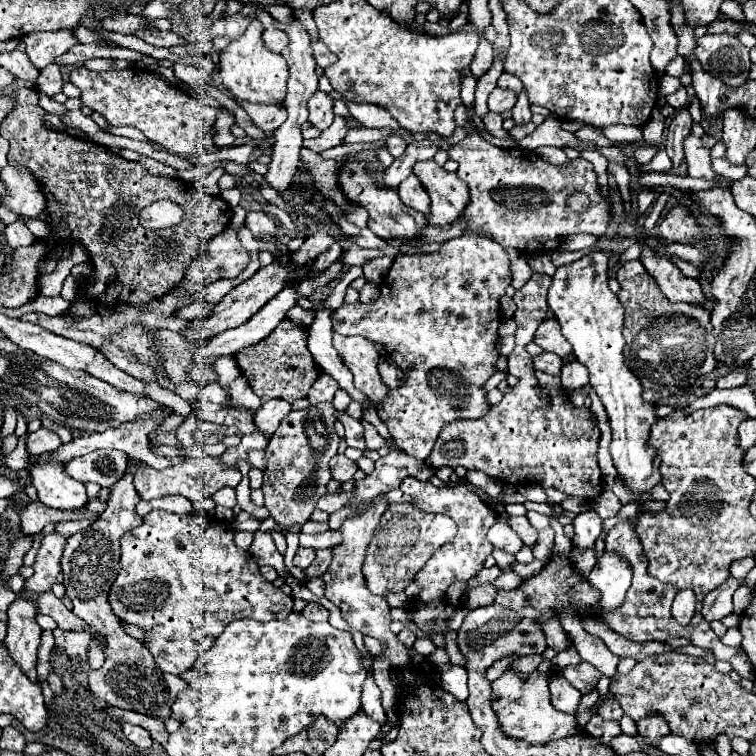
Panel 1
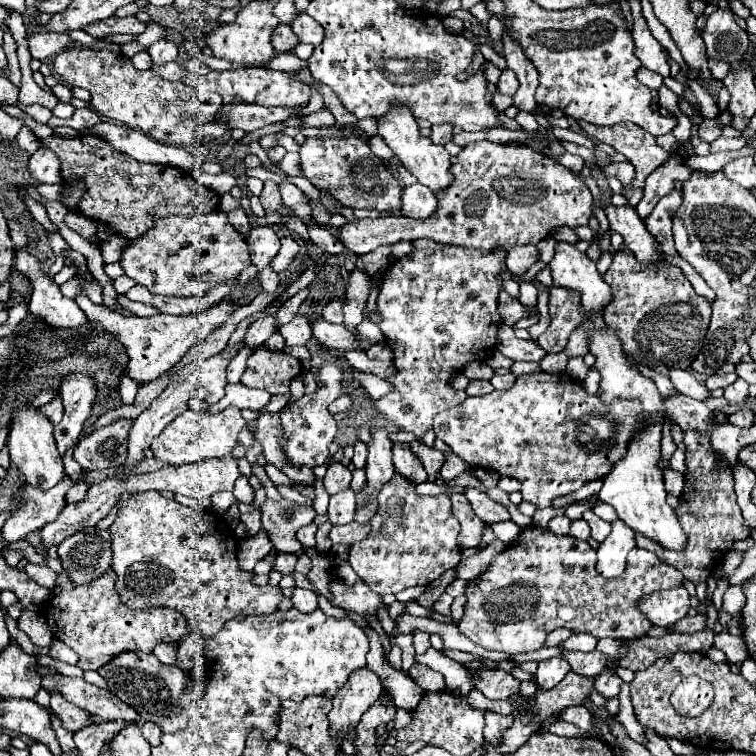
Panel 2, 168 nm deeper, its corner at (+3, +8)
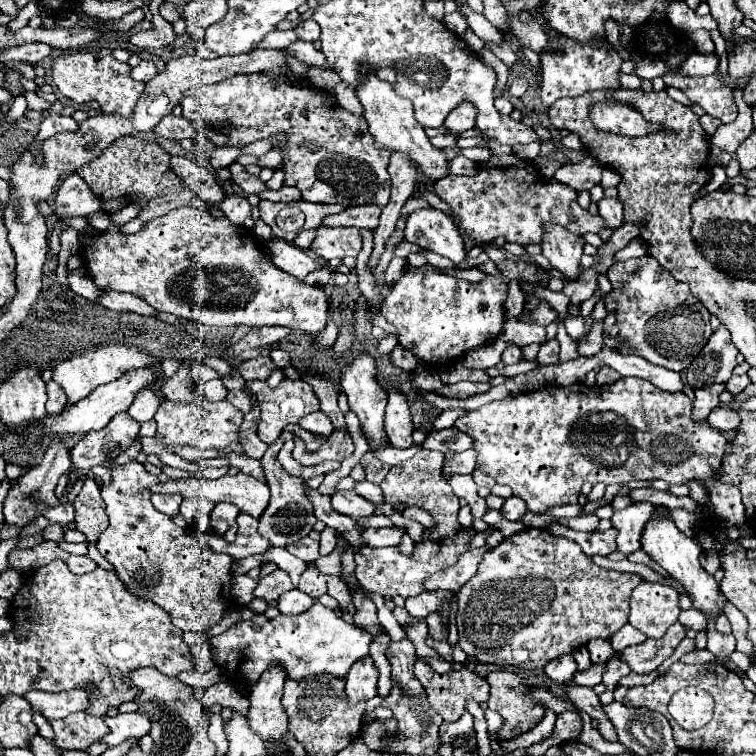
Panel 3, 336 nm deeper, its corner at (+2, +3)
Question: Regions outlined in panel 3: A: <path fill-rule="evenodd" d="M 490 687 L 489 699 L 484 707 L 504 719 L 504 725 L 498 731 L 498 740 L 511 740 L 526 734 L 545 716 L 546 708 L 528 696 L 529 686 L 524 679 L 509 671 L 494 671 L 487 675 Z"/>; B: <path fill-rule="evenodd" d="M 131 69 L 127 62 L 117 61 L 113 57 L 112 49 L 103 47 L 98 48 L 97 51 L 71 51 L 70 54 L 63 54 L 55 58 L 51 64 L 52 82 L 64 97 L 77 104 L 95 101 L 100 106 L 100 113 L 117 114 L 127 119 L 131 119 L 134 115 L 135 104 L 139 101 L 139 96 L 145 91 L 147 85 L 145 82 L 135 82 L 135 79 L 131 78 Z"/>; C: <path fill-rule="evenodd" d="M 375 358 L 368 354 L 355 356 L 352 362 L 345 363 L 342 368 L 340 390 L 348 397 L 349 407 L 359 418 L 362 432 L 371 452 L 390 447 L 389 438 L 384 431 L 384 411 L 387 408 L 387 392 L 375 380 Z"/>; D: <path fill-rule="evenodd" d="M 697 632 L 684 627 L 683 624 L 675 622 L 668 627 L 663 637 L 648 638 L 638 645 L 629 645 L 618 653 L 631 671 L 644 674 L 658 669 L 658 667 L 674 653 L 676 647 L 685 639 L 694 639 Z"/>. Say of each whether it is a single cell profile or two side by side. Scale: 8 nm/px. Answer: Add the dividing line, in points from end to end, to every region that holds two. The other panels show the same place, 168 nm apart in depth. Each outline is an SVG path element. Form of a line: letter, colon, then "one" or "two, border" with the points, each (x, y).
A: one
B: one
C: one
D: one

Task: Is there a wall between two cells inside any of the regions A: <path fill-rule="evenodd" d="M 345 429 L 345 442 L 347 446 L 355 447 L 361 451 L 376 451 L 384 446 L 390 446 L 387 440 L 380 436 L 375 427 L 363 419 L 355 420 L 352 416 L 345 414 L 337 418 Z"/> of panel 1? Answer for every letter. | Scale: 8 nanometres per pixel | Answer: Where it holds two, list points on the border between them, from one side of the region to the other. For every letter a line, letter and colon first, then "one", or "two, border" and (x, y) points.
A: two, border (359, 421), (363, 426), (365, 450)

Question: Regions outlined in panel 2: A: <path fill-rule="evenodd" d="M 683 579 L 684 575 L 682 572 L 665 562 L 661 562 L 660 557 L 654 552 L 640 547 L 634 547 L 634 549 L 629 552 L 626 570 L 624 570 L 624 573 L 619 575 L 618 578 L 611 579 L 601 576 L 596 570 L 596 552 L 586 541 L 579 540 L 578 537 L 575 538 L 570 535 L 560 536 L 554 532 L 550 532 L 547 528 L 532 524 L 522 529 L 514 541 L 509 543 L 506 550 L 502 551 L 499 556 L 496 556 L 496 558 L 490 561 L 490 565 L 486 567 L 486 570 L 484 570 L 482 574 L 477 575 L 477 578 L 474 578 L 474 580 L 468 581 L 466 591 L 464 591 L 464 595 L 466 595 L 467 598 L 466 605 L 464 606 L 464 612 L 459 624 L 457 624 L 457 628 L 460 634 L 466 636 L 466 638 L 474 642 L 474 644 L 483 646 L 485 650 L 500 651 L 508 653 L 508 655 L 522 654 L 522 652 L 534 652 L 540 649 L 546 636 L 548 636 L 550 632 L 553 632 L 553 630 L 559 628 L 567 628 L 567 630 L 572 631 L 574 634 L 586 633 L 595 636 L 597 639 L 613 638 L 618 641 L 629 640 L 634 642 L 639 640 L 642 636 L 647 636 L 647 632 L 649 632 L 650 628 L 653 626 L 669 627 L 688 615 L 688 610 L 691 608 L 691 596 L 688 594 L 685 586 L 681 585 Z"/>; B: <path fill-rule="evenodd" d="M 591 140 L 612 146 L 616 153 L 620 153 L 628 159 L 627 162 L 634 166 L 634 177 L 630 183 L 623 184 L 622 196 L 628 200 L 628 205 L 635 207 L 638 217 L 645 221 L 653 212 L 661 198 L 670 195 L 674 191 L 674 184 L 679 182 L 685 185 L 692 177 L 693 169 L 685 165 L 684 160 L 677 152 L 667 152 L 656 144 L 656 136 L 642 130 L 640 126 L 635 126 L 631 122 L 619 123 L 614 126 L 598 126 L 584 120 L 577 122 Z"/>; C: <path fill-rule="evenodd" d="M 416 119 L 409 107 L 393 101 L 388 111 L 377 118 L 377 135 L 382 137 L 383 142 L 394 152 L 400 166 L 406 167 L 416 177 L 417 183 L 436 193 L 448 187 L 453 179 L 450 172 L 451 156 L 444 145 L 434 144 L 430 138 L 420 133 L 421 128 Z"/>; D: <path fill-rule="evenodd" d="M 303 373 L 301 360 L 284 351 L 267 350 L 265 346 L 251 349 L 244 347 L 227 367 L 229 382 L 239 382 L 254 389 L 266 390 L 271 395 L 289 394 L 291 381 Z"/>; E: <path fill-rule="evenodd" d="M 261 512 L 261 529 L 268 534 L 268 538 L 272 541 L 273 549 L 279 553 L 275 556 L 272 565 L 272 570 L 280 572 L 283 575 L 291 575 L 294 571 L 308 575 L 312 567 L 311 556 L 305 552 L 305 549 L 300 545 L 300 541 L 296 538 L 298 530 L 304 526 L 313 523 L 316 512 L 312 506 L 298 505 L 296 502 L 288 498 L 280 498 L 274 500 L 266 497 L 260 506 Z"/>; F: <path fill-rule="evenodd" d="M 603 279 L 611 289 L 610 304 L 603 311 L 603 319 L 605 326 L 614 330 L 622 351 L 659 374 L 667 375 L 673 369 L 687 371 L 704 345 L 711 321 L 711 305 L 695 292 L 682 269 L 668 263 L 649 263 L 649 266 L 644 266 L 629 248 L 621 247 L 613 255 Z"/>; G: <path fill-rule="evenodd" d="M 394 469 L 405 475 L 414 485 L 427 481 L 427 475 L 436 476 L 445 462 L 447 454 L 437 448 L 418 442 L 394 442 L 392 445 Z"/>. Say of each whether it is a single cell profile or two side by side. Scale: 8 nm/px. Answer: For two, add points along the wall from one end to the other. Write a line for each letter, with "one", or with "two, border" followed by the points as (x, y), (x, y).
A: two, border (681, 585), (650, 590), (637, 600), (637, 607), (653, 625)
B: two, border (683, 162), (673, 155), (660, 165), (645, 180), (642, 196), (634, 206)
C: one
D: two, border (253, 349), (246, 358), (245, 368), (239, 377), (239, 381)
E: two, border (279, 554), (292, 554), (295, 557), (295, 570)
F: one
G: two, border (411, 443), (411, 448), (420, 458), (427, 474)

